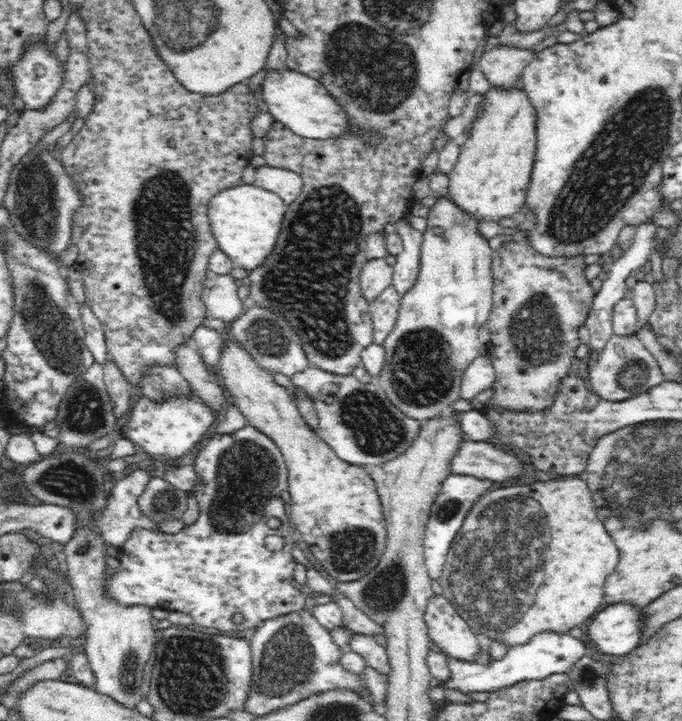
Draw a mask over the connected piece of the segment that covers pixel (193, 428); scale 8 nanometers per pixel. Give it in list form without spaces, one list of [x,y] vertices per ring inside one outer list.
[[[146,396],[146,398],[140,398],[133,407],[134,412],[132,416],[128,416],[129,421],[126,422],[127,438],[143,448],[154,462],[172,464],[175,460],[193,451],[201,442],[204,432],[214,422],[212,412],[198,396],[188,398],[188,400],[172,398],[168,402],[150,400]]]

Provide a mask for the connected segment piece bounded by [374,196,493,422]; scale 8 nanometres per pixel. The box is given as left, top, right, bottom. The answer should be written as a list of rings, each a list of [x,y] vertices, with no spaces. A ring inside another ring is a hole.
[[[440,198],[436,204],[432,206],[432,210],[429,210],[427,216],[427,228],[423,232],[423,242],[421,246],[421,258],[420,258],[420,270],[414,286],[401,295],[401,305],[398,313],[398,318],[392,332],[386,337],[383,347],[386,351],[386,362],[380,374],[374,380],[381,385],[382,390],[386,392],[386,396],[390,399],[390,402],[401,410],[406,416],[413,418],[414,420],[420,420],[425,422],[434,417],[439,417],[441,414],[450,409],[450,406],[456,400],[460,400],[461,382],[464,371],[472,361],[480,356],[480,350],[482,350],[481,339],[479,332],[481,327],[487,324],[490,311],[493,307],[493,278],[492,278],[492,250],[488,246],[488,242],[478,234],[478,222],[476,222],[476,216],[470,216],[469,212],[464,212],[460,206],[453,203],[453,200],[448,198]]]

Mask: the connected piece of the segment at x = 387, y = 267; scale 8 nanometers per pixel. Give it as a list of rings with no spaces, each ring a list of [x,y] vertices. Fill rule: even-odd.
[[[376,257],[366,261],[361,268],[359,284],[361,293],[370,302],[388,285],[392,284],[393,262],[389,258]]]

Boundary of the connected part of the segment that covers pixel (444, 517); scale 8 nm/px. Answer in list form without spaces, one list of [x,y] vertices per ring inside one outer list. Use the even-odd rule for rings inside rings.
[[[452,474],[443,481],[442,489],[436,496],[427,521],[423,542],[423,558],[430,579],[439,581],[446,564],[448,551],[453,540],[457,537],[458,531],[462,528],[466,516],[470,513],[478,498],[488,493],[494,483],[494,481],[465,476],[464,474]]]

